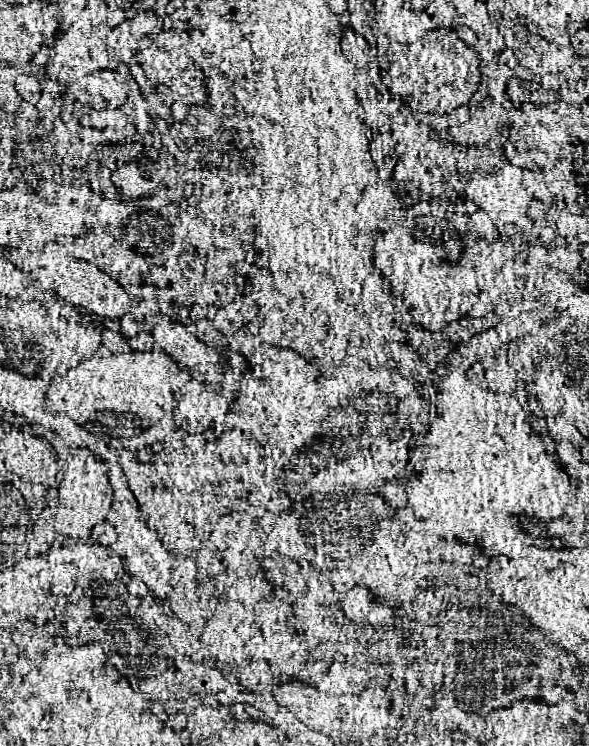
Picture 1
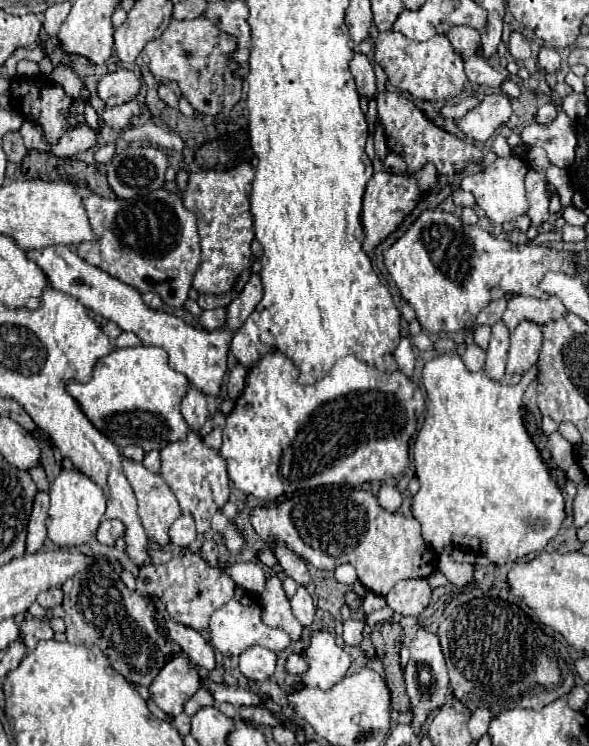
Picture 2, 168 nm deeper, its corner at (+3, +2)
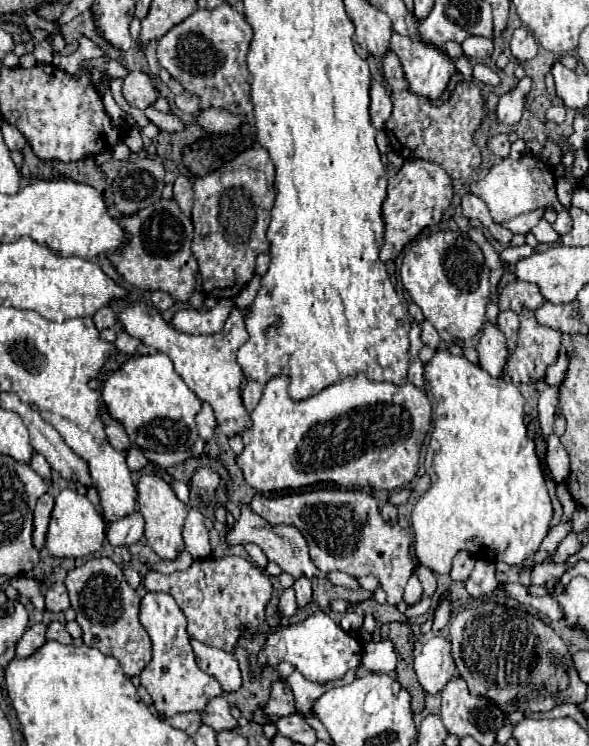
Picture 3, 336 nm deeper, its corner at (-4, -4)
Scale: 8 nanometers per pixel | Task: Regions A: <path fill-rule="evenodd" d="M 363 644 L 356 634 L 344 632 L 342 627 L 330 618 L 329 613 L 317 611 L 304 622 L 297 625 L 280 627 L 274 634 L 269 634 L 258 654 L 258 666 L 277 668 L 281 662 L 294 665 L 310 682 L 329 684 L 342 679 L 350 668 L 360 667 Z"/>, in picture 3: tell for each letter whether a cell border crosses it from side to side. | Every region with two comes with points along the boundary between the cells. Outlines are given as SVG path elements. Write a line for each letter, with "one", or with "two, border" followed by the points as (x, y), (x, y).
A: one

